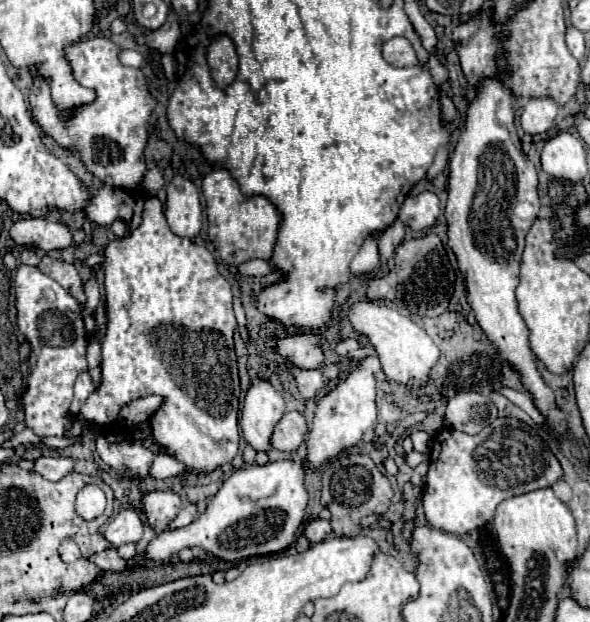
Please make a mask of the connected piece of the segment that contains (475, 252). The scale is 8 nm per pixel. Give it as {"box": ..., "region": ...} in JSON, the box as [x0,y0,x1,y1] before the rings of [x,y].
{"box":[446,78,566,432],"region":[[[496,78],[482,80],[478,88],[476,100],[468,108],[466,128],[460,134],[456,148],[450,158],[450,178],[448,178],[448,204],[446,204],[446,220],[448,220],[448,246],[454,250],[458,268],[466,280],[468,302],[476,312],[476,320],[480,328],[486,332],[490,342],[498,348],[500,356],[508,360],[522,376],[522,384],[532,392],[536,408],[546,416],[550,428],[564,432],[566,420],[554,402],[554,392],[544,384],[538,368],[534,352],[528,342],[528,328],[518,312],[518,302],[514,298],[514,290],[518,286],[518,268],[524,250],[524,236],[530,230],[540,210],[538,198],[538,174],[534,164],[526,158],[520,148],[520,138],[514,126],[514,96],[510,90]]]}

